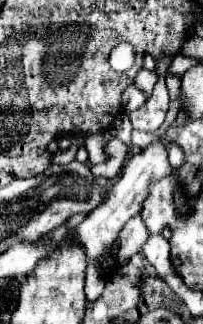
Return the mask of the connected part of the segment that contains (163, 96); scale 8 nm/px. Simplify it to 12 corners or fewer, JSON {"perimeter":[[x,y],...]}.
{"perimeter":[[175,55],[157,61],[149,101],[129,113],[133,129],[151,133],[163,123],[169,107],[165,87]]}

